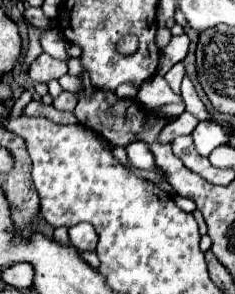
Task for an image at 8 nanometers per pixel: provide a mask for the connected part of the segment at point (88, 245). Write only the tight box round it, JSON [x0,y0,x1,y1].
[69,223,97,253]

